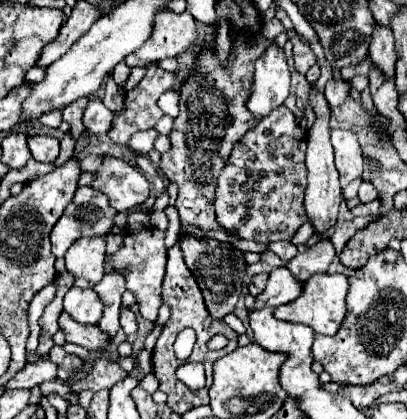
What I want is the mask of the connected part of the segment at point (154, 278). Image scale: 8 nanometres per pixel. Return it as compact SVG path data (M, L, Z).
M144 228L140 232L124 230L124 244L116 254L110 254L104 264L106 272L120 272L126 280L126 290L136 296L140 306L140 314L148 322L156 322L158 308L162 304L162 278L166 268L166 248L164 248L164 232L158 228Z

